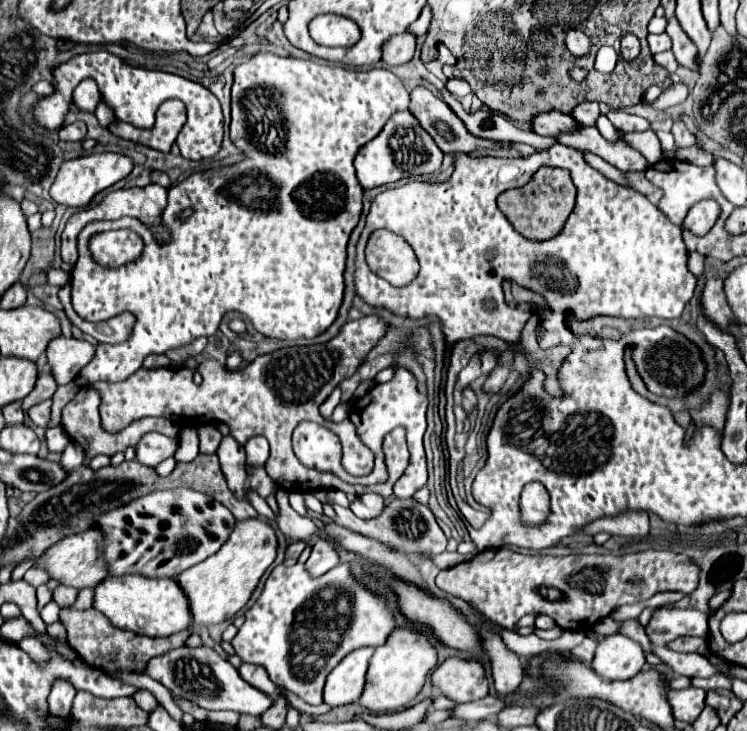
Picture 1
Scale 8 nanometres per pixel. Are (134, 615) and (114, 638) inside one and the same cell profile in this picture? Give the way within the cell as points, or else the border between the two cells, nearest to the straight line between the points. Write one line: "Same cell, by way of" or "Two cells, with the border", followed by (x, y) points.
Two cells, with the border (93, 606), (95, 610), (101, 611), (110, 620), (112, 625), (140, 635), (162, 638), (189, 628)

